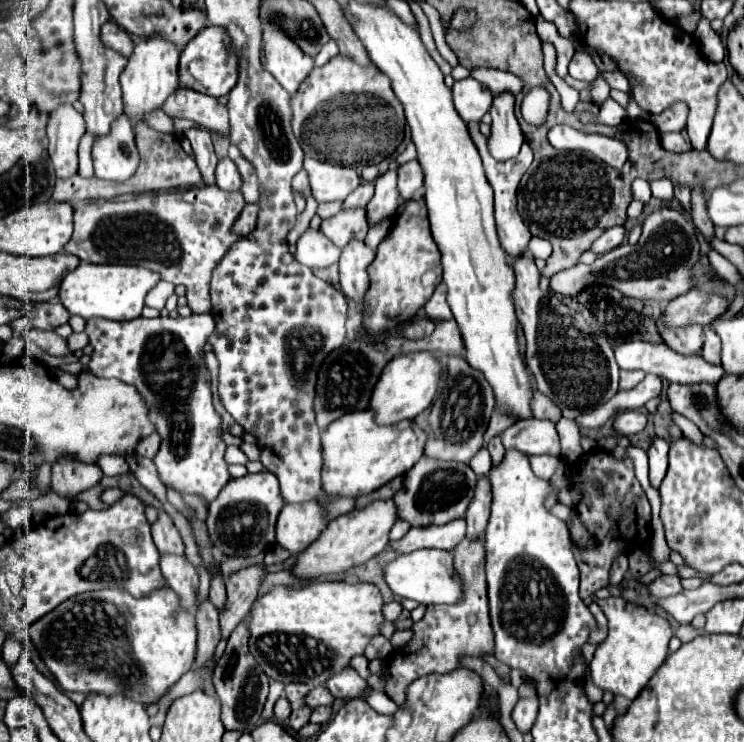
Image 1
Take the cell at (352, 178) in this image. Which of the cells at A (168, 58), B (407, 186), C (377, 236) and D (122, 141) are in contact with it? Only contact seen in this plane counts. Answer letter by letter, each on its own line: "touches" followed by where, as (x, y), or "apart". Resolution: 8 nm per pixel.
A: apart
B: apart
C: apart
D: apart

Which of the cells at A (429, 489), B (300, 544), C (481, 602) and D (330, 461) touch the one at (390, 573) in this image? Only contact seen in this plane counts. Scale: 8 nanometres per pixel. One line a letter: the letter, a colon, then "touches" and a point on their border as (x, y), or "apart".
A: apart
B: apart
C: touches (460, 584)
D: apart

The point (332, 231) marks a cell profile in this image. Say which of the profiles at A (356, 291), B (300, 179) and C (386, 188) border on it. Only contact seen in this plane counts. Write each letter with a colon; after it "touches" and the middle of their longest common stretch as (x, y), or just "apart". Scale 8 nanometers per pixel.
A: touches (351, 240)
B: apart
C: touches (366, 218)

